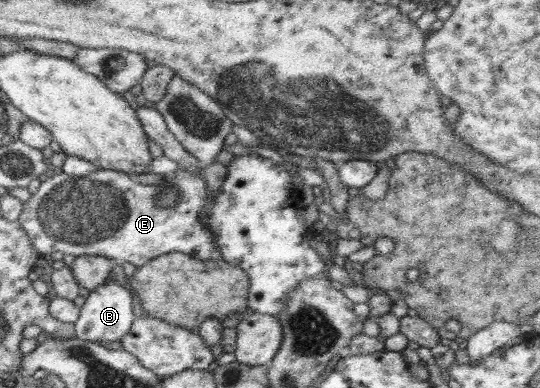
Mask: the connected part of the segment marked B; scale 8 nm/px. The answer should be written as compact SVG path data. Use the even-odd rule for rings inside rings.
M109 281L94 288L80 308L80 316L73 323L74 337L81 341L122 341L125 334L129 334L133 322L136 320L132 308L133 295L129 289L119 285L117 281Z

